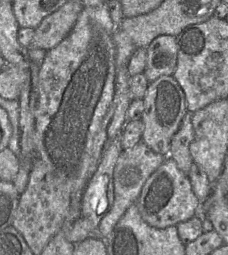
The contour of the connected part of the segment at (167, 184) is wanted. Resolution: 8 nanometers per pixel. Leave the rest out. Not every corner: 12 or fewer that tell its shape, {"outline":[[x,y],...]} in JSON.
{"outline":[[169,155],[136,204],[158,229],[200,213],[188,176]]}

